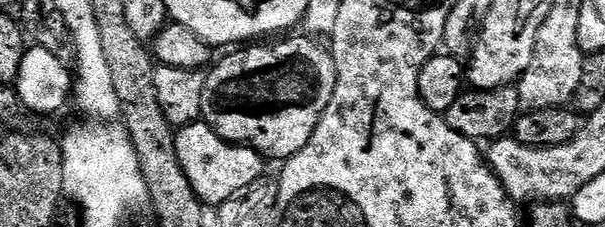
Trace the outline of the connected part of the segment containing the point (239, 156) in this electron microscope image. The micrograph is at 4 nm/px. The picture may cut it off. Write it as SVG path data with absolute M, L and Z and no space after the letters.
M201 120L177 127L174 139L180 168L184 168L184 176L188 176L188 184L192 184L192 192L196 192L203 207L222 206L228 196L236 196L240 188L248 188L248 184L267 173L267 163L261 154L257 154L250 146L238 146L235 142L224 141L209 124Z

